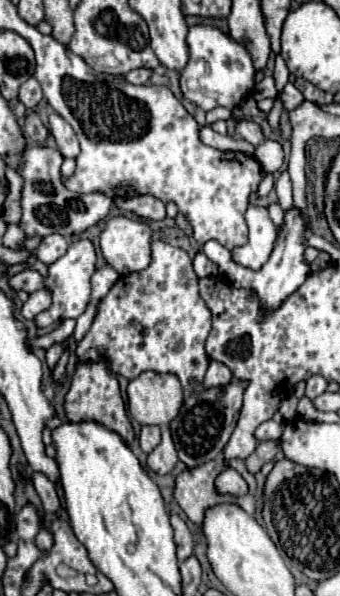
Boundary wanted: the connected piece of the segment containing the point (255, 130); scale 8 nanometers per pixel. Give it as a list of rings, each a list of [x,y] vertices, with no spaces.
[[[240,119],[236,121],[236,135],[244,141],[248,141],[250,145],[260,145],[266,141],[264,133],[262,133],[262,127],[254,121],[246,121],[246,119]]]

